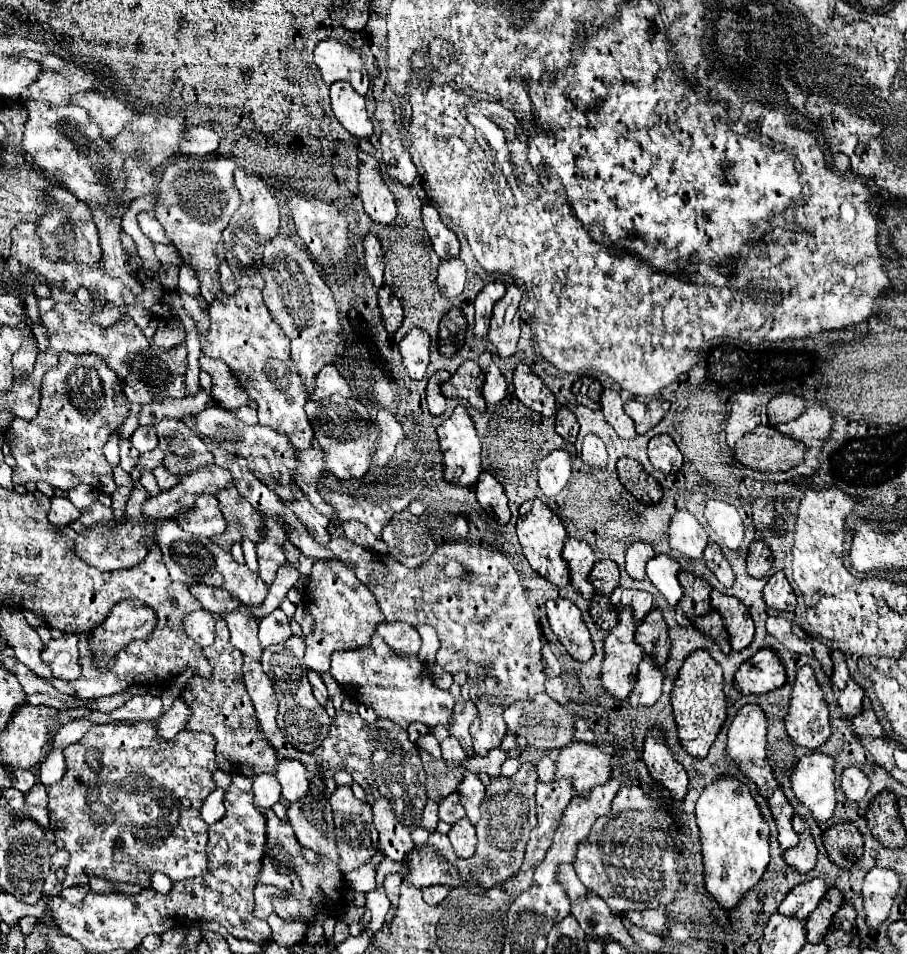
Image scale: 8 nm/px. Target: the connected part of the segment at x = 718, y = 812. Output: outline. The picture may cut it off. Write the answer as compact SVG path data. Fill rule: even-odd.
M734 778L716 780L716 784L704 788L696 802L696 824L700 830L704 886L708 896L722 910L734 910L744 894L756 886L768 866L768 824L764 822L748 788Z

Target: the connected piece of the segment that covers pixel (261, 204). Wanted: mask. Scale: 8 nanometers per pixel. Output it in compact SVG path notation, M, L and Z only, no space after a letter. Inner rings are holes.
M238 169L234 171L236 188L242 196L242 206L234 214L230 226L224 230L224 248L226 248L226 262L230 258L242 258L244 254L244 268L256 268L256 274L260 272L262 258L260 258L260 248L276 236L276 228L282 224L282 206L276 204L276 196L272 196L272 188L260 180L260 176L250 174L248 170Z

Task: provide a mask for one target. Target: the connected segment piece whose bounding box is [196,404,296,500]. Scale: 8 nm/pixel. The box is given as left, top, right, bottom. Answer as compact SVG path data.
M208 404L206 410L196 414L196 428L200 438L210 438L220 450L234 456L242 456L248 462L250 472L260 482L264 482L272 492L276 492L280 500L292 498L292 488L288 488L288 484L292 480L296 460L292 460L292 448L288 448L288 440L280 438L276 432L272 432L266 426L244 424L232 412L228 412L226 408L220 408L218 404Z

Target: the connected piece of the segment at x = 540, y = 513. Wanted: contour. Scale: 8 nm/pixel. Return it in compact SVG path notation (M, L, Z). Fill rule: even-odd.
M534 498L520 506L516 532L518 532L518 542L522 546L522 552L526 560L530 562L532 570L556 586L566 586L568 584L568 564L564 564L564 558L560 556L564 542L566 542L566 530L564 530L562 520L544 502Z

